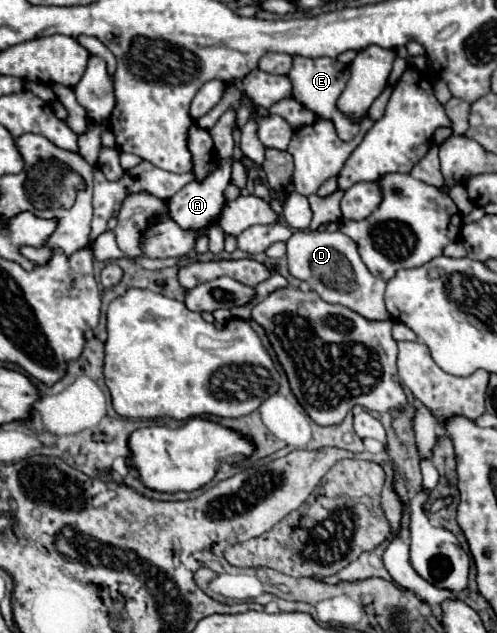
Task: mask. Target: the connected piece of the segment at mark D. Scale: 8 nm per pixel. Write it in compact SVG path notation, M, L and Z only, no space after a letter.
M294 231L286 241L288 269L296 279L306 281L324 301L344 305L366 319L390 319L390 313L384 307L384 289L386 283L374 277L362 263L356 245L350 237L340 231Z

